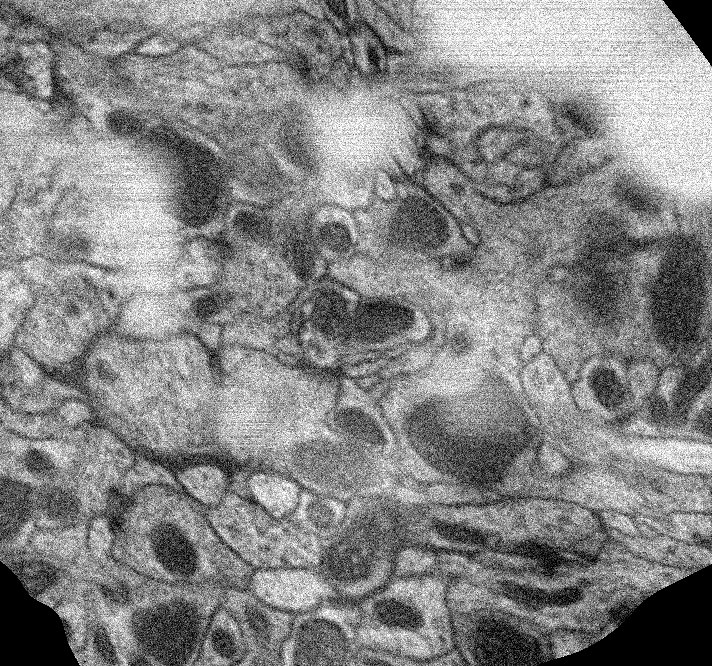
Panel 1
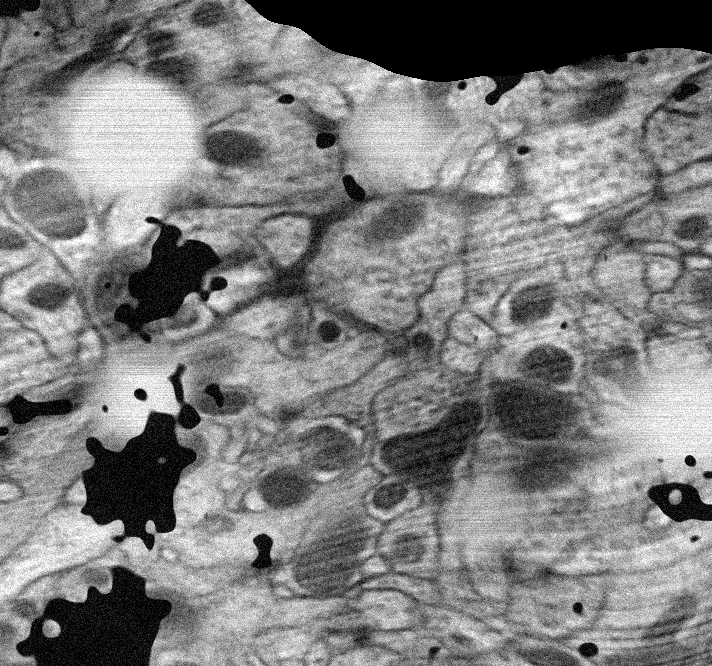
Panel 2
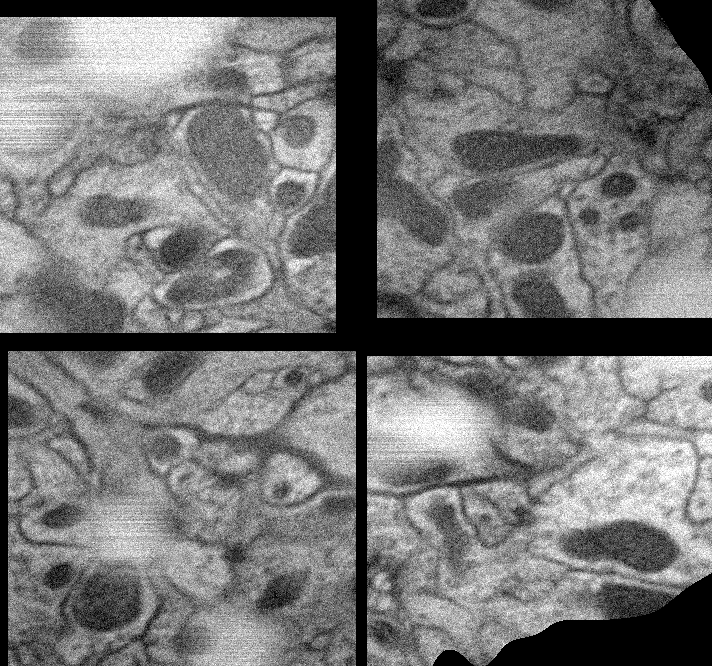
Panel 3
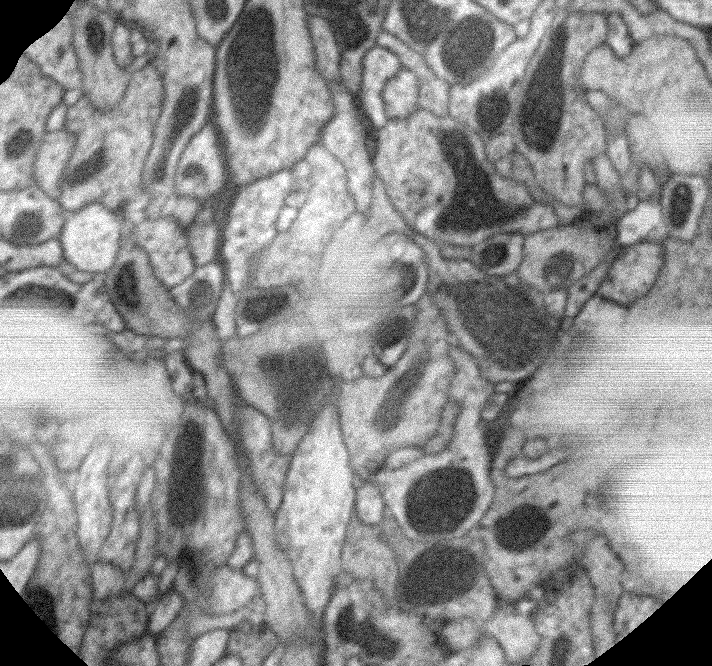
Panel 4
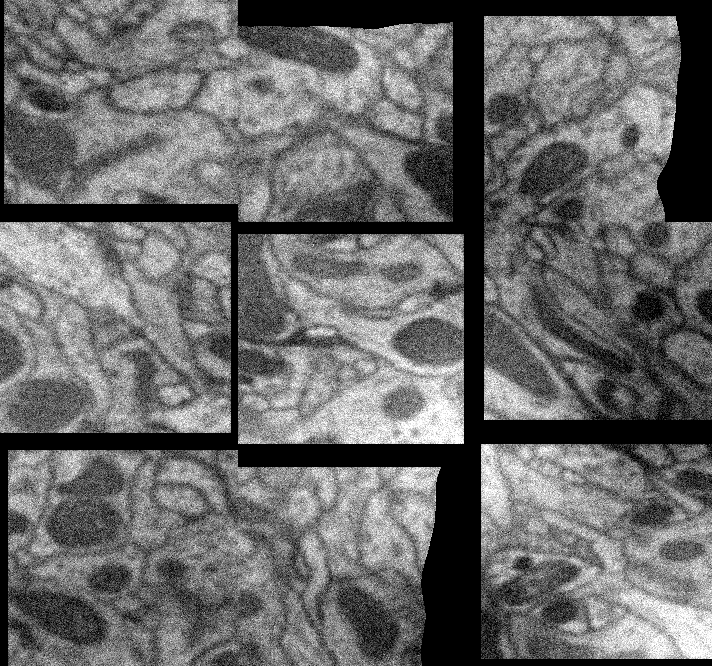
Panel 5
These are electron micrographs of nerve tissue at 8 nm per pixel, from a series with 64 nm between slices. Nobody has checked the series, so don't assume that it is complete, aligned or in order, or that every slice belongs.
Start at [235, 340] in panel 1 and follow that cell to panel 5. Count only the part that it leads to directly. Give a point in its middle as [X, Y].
[246, 292]

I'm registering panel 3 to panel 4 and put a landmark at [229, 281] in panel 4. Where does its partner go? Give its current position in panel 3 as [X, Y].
[180, 419]

